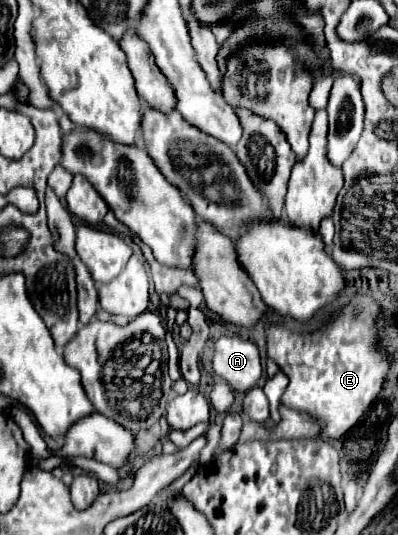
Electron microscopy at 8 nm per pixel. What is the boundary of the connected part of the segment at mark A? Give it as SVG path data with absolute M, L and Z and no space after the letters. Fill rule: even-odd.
M221 337L215 341L213 371L223 377L233 391L249 391L261 377L259 351L251 341L239 337Z

